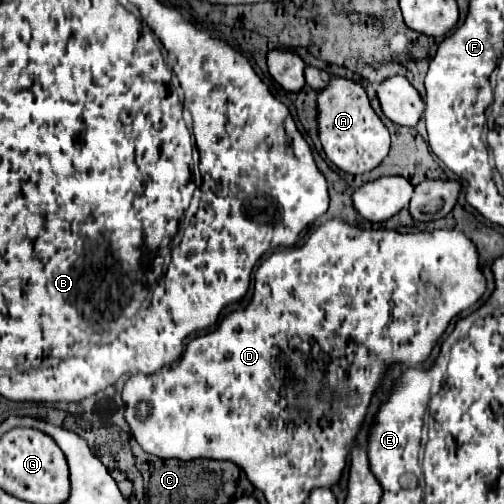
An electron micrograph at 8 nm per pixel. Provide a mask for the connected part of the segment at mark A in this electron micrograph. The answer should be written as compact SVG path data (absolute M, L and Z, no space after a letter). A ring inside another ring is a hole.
M330 76L330 82L316 92L318 136L326 156L344 172L364 174L374 170L390 150L390 134L370 106L364 88L352 78Z

